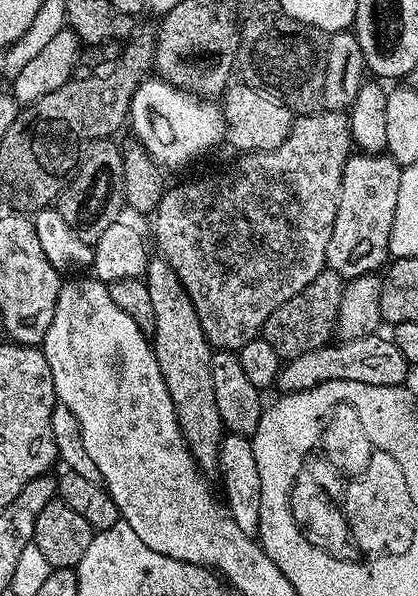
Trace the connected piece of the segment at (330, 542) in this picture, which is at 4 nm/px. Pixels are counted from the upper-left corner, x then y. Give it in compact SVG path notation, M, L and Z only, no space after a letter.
M311 456L302 464L290 491L290 511L313 546L319 546L327 554L347 556L355 553L356 547L350 539L350 530L343 514L344 478L325 456Z

